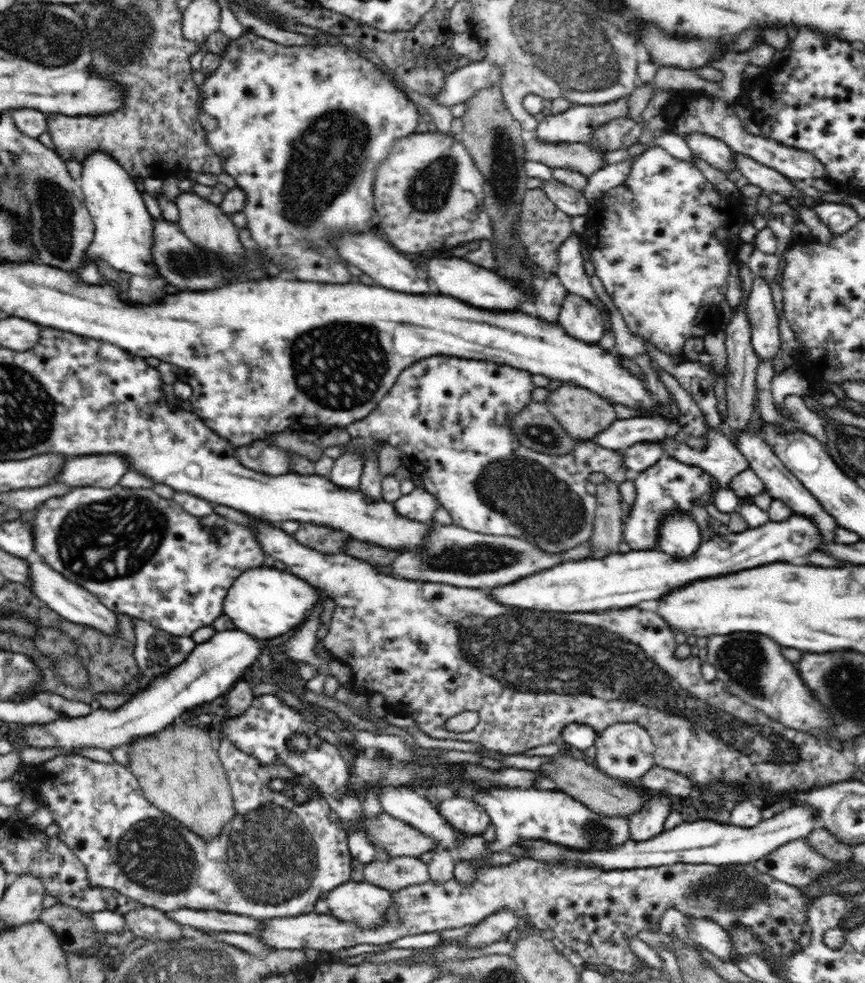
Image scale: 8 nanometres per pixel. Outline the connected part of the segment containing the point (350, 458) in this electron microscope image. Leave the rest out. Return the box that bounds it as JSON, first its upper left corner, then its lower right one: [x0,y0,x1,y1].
[328,451,365,489]

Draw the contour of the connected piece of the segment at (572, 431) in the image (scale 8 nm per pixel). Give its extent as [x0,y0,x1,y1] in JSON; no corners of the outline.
[545,384,616,441]

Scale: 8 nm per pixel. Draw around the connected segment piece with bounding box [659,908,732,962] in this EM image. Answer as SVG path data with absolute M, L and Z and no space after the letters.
M676 908L662 914L659 931L679 938L690 948L706 948L720 960L732 960L732 941L717 922L710 919L688 919Z

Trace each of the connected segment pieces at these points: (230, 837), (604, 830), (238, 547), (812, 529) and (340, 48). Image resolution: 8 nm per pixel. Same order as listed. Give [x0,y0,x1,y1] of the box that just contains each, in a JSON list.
[[36,736,352,920],[453,782,630,854],[30,484,265,637],[487,514,823,612],[198,30,421,284]]

